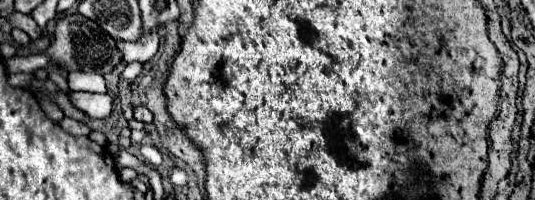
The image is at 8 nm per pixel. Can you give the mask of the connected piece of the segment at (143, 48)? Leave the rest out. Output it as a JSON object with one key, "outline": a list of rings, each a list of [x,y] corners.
{"outline":[[[157,28],[153,30],[147,30],[139,40],[119,40],[117,42],[119,50],[123,52],[123,60],[125,62],[147,62],[151,60],[155,54],[157,54],[157,48],[159,48],[159,34],[157,34]]]}

